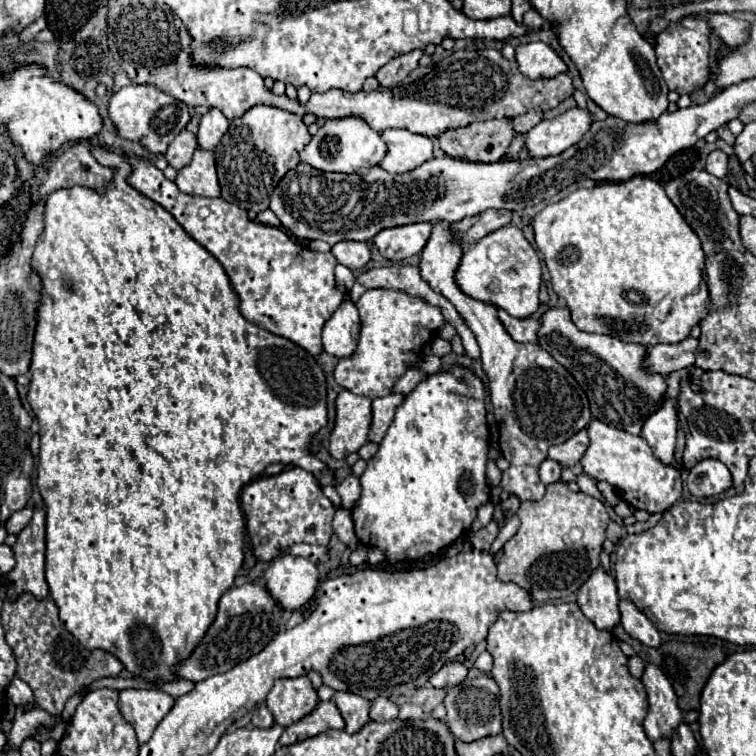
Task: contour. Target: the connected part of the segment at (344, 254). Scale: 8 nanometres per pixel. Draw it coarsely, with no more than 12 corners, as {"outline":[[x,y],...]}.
{"outline":[[340,241],[332,255],[348,269],[362,269],[370,249],[362,241]]}

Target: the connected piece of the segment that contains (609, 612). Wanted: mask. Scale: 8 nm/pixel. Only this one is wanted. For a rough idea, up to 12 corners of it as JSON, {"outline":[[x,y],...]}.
{"outline":[[598,569],[578,591],[596,625],[620,623],[616,581]]}

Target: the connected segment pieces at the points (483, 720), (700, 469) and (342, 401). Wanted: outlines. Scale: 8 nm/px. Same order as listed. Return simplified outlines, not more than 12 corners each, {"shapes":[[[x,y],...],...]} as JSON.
{"shapes":[[[466,679],[444,697],[454,737],[502,733],[498,685]],[[718,459],[698,461],[686,477],[692,497],[704,501],[732,487]],[[342,391],[330,455],[346,459],[368,443],[372,401]]]}

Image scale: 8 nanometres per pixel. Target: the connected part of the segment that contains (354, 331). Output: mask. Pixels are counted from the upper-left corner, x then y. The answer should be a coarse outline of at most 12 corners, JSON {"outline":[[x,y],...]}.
{"outline":[[348,295],[322,329],[324,351],[350,357],[358,343],[358,309]]}

